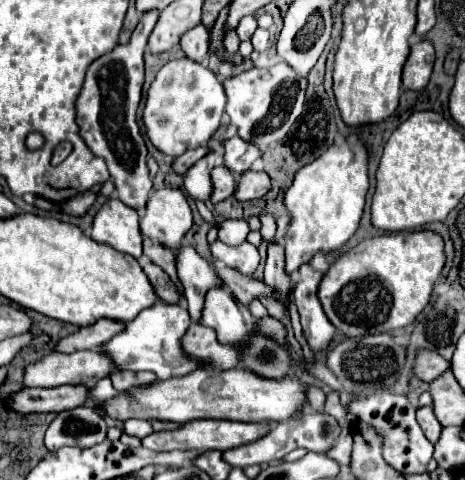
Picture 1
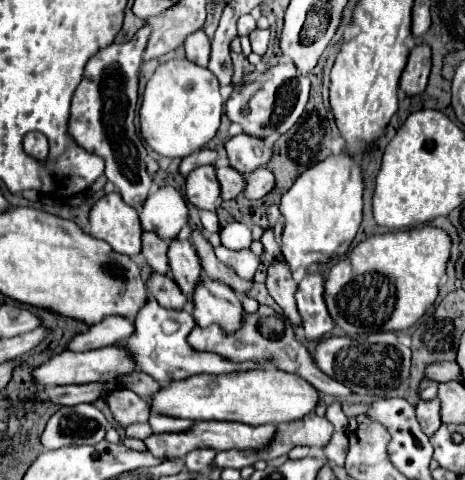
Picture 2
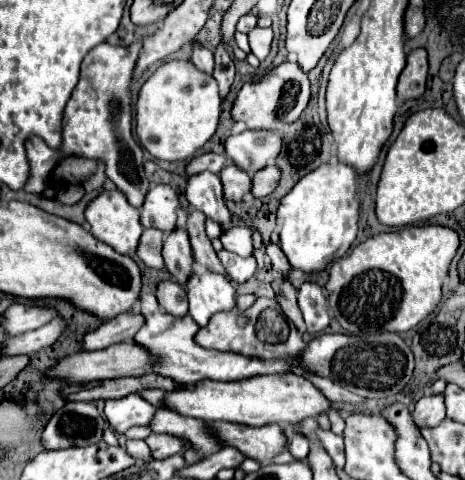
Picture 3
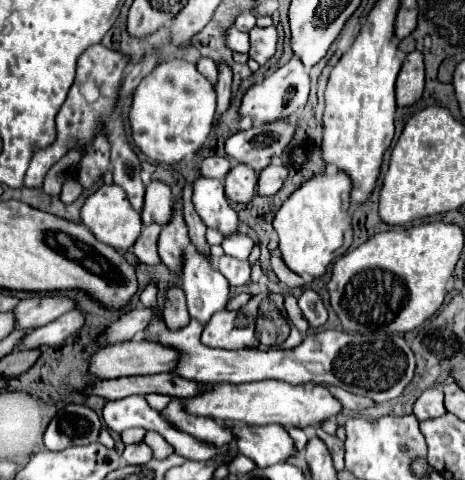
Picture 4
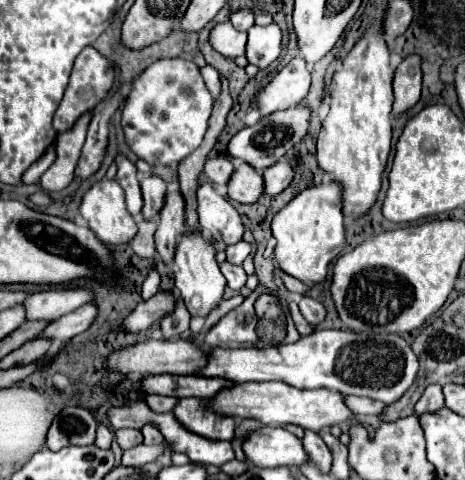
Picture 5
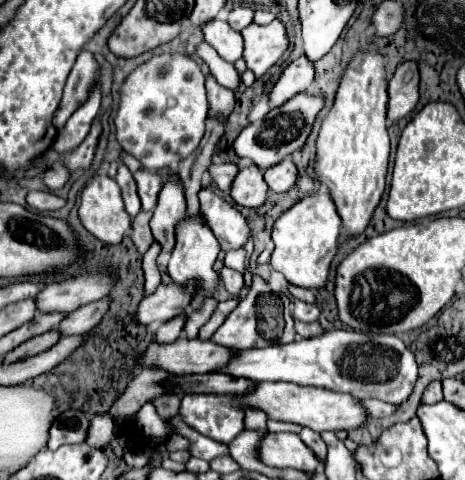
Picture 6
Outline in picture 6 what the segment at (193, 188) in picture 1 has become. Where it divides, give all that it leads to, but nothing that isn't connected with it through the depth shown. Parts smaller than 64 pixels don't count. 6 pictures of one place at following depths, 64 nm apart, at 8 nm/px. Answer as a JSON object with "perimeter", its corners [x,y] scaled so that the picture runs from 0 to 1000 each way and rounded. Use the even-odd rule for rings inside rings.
{"perimeter":[[[430,396],[430,438],[447,458],[477,525],[525,517],[538,496],[529,454],[490,421],[482,421],[460,396]]]}

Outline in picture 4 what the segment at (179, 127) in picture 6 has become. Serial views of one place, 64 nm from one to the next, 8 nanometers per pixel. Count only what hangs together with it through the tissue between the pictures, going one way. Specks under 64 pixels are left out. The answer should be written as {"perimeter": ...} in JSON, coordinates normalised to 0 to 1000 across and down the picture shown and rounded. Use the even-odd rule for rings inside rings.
{"perimeter":[[[383,121],[348,129],[310,158],[301,179],[288,188],[275,238],[284,296],[323,338],[378,342],[434,308],[452,279],[460,233],[465,188],[447,167],[439,167],[439,158],[430,158],[422,133]]]}

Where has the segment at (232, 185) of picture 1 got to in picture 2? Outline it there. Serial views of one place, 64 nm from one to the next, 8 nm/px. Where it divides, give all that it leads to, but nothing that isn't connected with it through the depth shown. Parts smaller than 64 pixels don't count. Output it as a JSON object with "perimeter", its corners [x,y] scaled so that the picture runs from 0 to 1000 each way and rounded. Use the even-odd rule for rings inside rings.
{"perimeter":[[[473,346],[465,354],[465,367],[473,371],[473,392],[477,392],[477,417],[503,417],[508,408],[516,408],[525,400],[525,367],[516,358],[508,358],[495,346]]]}

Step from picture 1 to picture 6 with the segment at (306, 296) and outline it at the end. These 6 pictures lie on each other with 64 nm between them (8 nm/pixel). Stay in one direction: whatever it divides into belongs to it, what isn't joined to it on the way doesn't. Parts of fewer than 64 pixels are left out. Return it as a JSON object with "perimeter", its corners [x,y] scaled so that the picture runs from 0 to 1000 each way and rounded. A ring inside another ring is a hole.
{"perimeter":[[[637,625],[628,658],[632,658],[632,667],[645,667],[645,671],[680,671],[684,658],[688,658],[688,642]]]}

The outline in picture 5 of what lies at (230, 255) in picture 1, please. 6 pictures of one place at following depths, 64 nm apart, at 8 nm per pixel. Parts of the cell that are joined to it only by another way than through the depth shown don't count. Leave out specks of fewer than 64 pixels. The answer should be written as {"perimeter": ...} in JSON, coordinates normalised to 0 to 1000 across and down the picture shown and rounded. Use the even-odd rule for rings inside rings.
{"perimeter":[[[482,546],[482,550],[473,550],[473,567],[482,571],[490,600],[499,600],[499,604],[516,604],[529,592],[529,567],[520,563],[520,554],[499,554],[499,550]]]}

